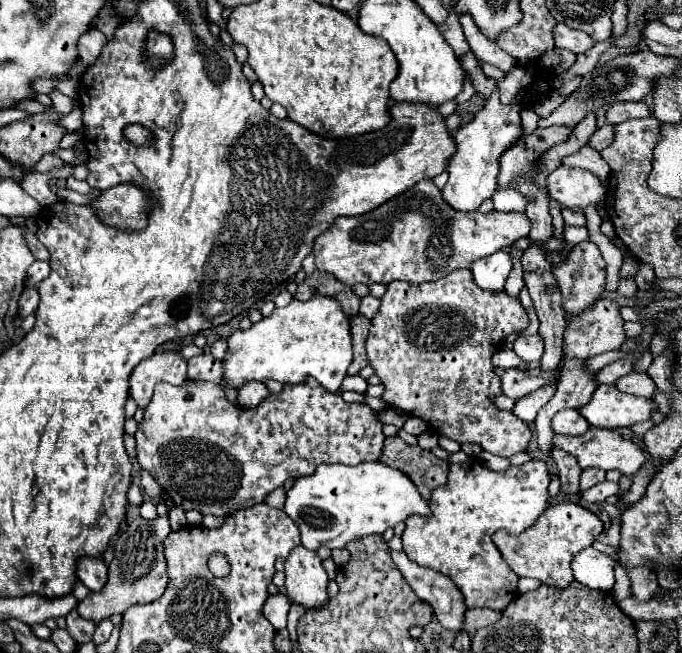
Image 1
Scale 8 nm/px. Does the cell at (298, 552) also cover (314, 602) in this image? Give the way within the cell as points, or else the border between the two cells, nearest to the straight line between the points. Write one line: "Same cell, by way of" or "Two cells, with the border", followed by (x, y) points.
Same cell, by way of (295, 567)

